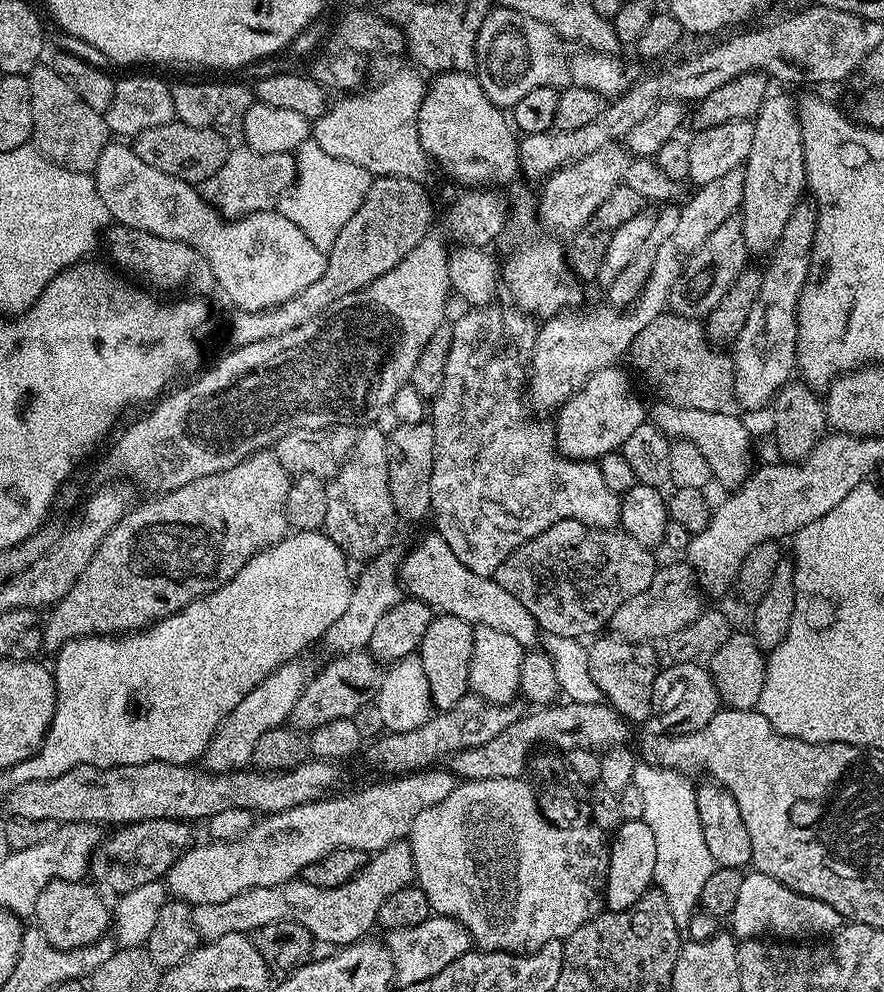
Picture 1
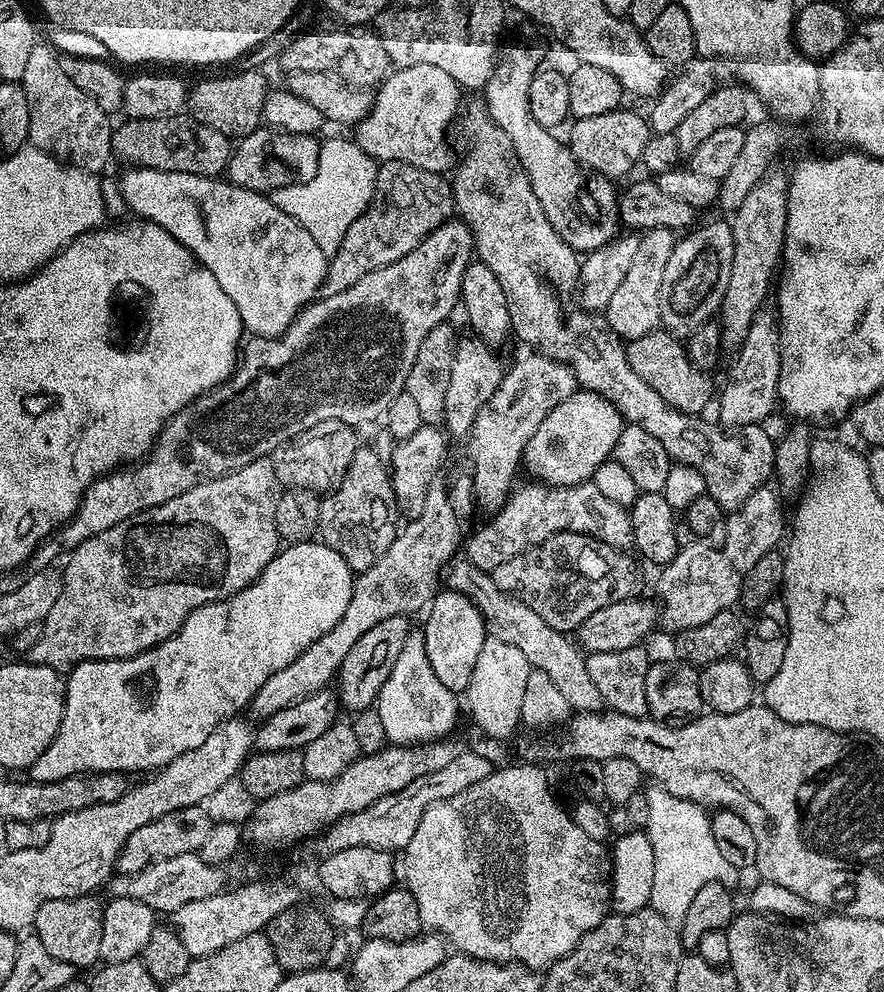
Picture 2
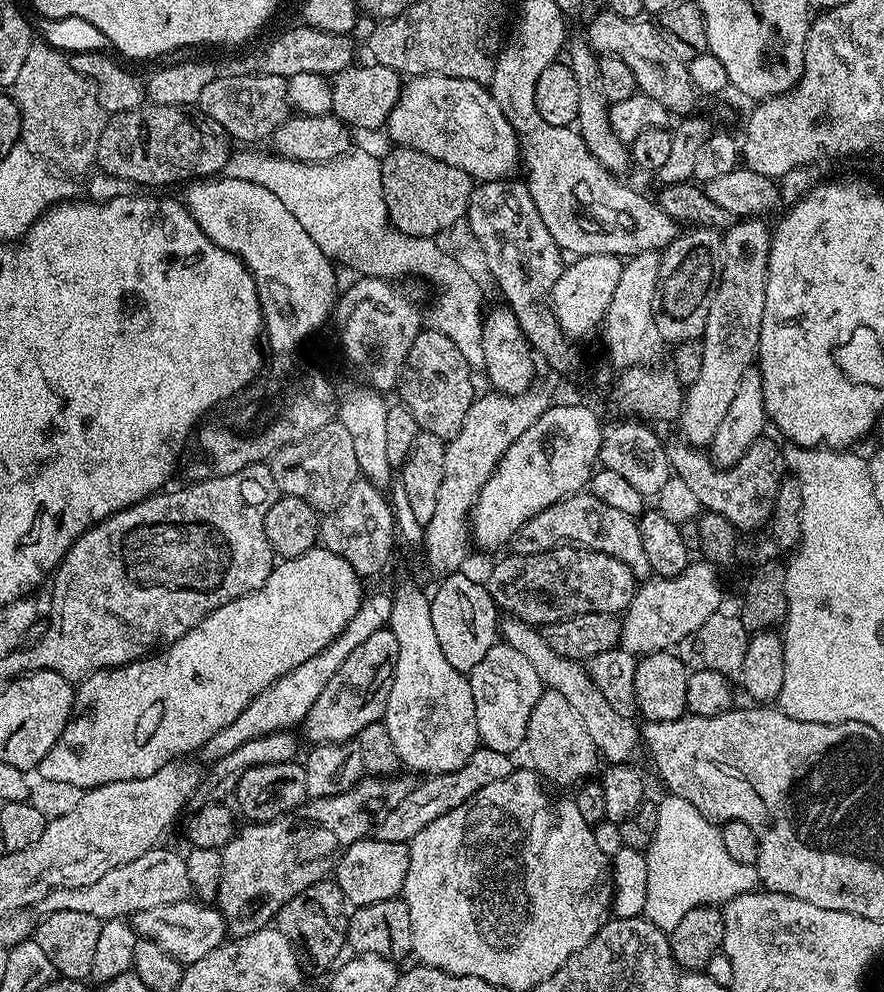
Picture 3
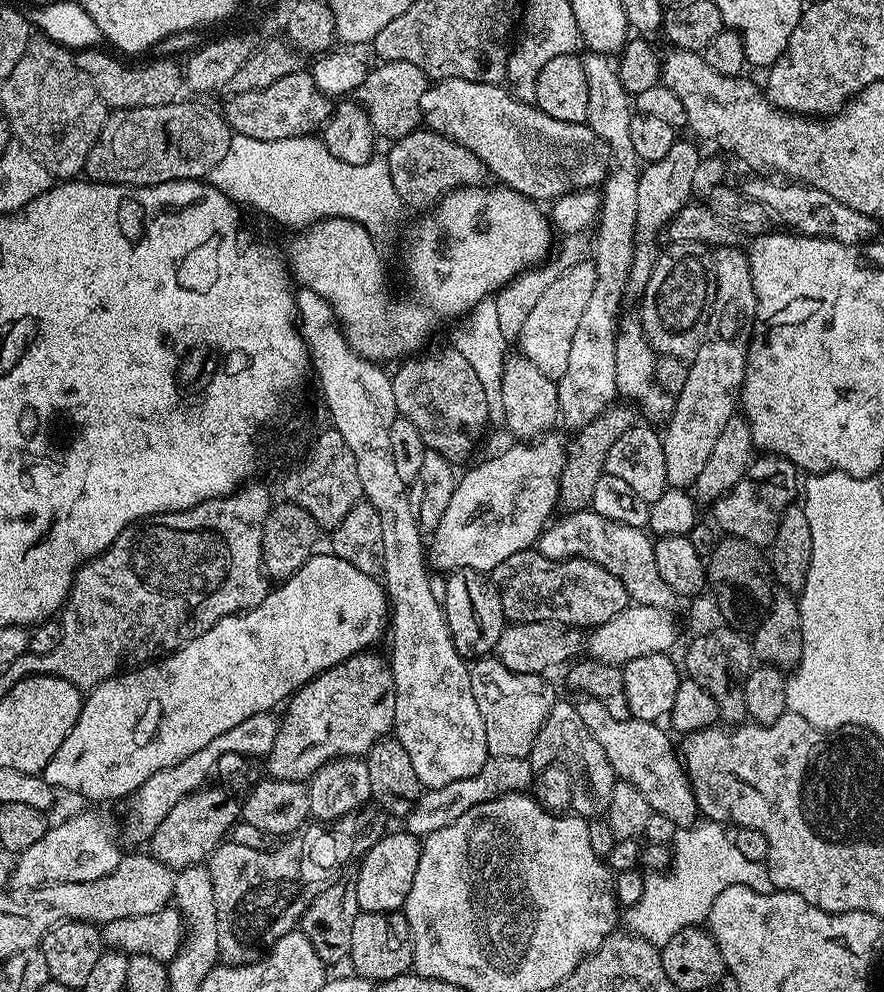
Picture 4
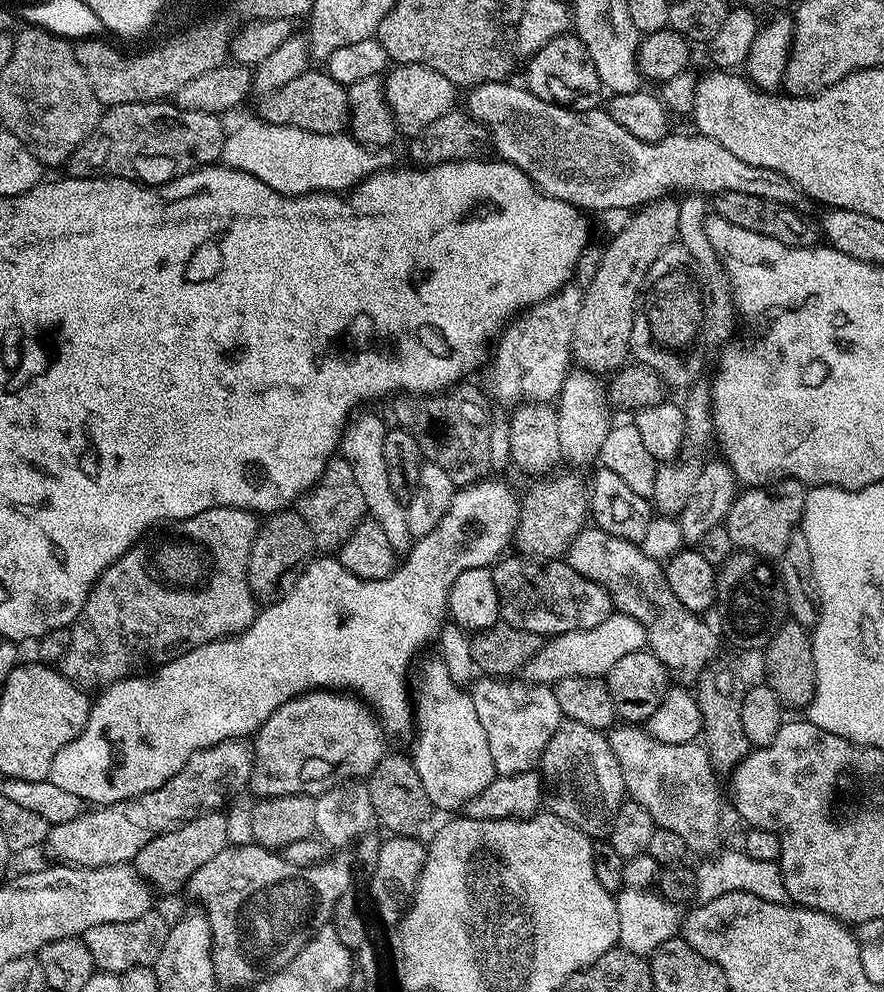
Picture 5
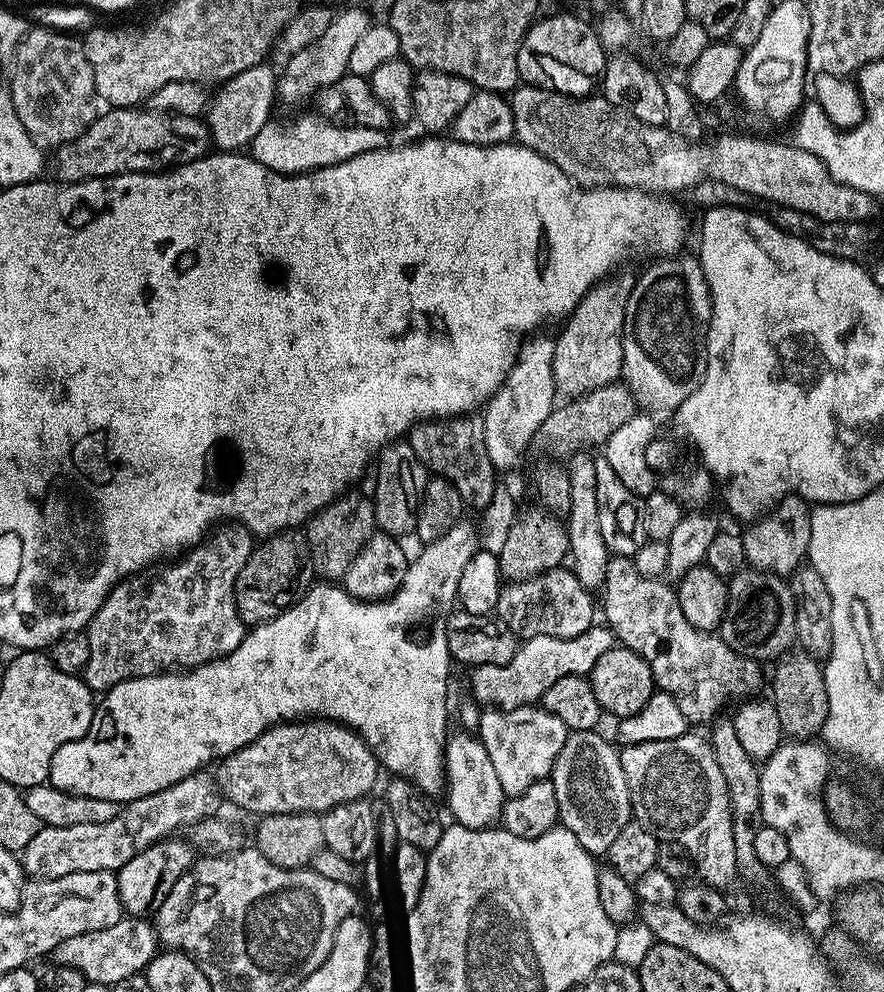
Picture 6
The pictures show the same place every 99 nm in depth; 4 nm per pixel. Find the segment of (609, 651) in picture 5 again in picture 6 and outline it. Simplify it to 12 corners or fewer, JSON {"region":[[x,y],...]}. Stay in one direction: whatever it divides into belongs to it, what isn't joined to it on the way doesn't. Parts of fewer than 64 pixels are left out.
{"region":[[611,627],[578,638],[524,640],[505,664],[473,667],[484,706],[543,701],[567,676],[588,676],[614,647]]}

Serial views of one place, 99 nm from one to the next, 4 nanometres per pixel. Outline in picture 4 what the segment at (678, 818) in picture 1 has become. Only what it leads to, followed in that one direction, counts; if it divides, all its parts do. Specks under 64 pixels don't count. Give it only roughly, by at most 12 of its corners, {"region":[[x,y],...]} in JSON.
{"region":[[723,825],[677,829],[667,872],[644,877],[627,931],[662,945],[708,919],[726,886],[773,891]]}

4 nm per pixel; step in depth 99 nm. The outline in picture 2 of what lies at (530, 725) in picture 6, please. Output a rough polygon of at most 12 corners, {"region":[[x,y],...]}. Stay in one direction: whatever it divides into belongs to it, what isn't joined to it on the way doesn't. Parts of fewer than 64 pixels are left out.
{"region":[[485,639],[466,712],[488,736],[521,727],[532,672],[510,642]]}

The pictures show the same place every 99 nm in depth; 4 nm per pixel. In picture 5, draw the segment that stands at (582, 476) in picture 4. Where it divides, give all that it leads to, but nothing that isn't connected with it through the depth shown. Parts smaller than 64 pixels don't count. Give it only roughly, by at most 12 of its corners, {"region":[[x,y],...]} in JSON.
{"region":[[576,473],[537,479],[520,500],[515,551],[563,557],[590,516]]}

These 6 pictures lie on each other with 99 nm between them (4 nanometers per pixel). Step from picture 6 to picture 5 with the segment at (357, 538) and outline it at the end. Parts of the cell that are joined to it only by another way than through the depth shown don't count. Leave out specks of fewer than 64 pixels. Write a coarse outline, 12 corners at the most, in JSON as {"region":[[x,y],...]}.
{"region":[[342,458],[329,460],[298,511],[332,554],[368,511]]}

